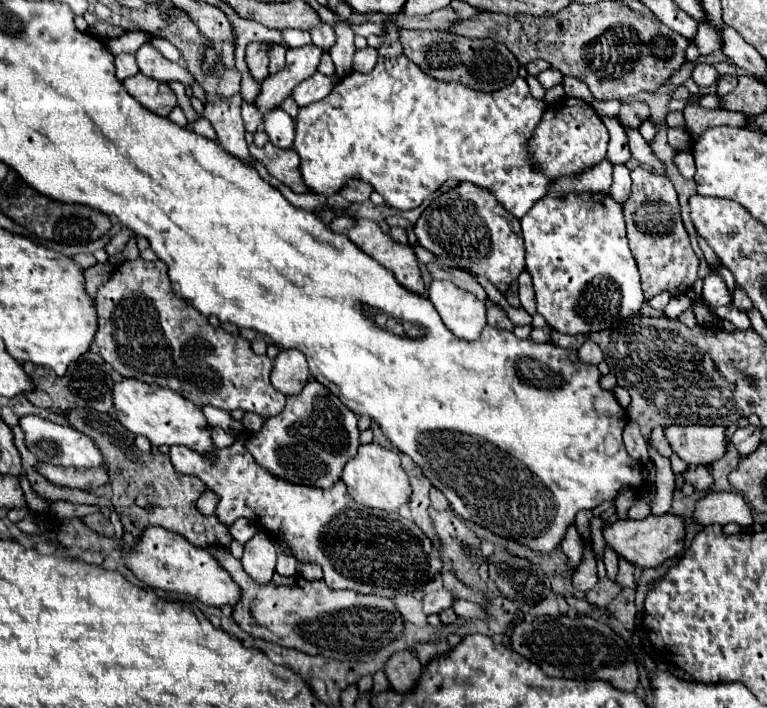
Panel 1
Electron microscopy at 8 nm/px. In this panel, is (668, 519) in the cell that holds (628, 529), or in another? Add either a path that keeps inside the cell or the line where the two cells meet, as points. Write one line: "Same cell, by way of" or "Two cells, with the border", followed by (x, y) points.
Same cell, by way of (648, 526)

